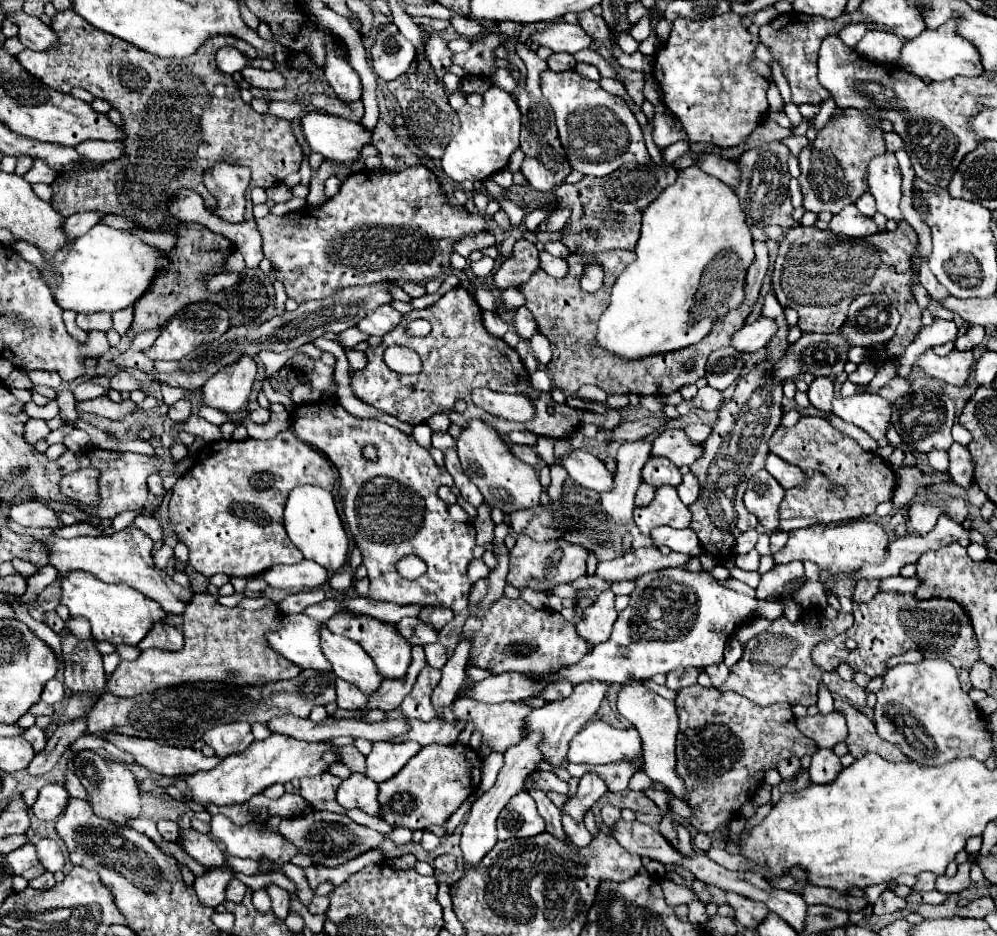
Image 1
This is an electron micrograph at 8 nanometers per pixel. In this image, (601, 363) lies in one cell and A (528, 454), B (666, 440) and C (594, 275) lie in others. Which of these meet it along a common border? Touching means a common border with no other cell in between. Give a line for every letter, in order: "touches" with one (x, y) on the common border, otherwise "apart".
A: apart
B: apart
C: touches (583, 274)

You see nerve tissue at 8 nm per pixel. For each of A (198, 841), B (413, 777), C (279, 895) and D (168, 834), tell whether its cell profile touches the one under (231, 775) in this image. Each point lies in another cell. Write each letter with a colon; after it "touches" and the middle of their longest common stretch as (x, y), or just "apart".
A: apart
B: apart
C: apart
D: apart

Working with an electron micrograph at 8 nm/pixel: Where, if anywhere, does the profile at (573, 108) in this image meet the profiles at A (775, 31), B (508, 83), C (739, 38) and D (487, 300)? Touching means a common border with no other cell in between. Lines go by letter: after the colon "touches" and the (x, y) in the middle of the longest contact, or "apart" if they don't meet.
A: apart
B: apart
C: apart
D: apart

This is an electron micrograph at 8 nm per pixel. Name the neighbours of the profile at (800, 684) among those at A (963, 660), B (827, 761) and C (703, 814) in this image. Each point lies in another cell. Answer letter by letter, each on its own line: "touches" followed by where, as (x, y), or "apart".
A: touches (814, 663)
B: apart
C: touches (752, 700)

